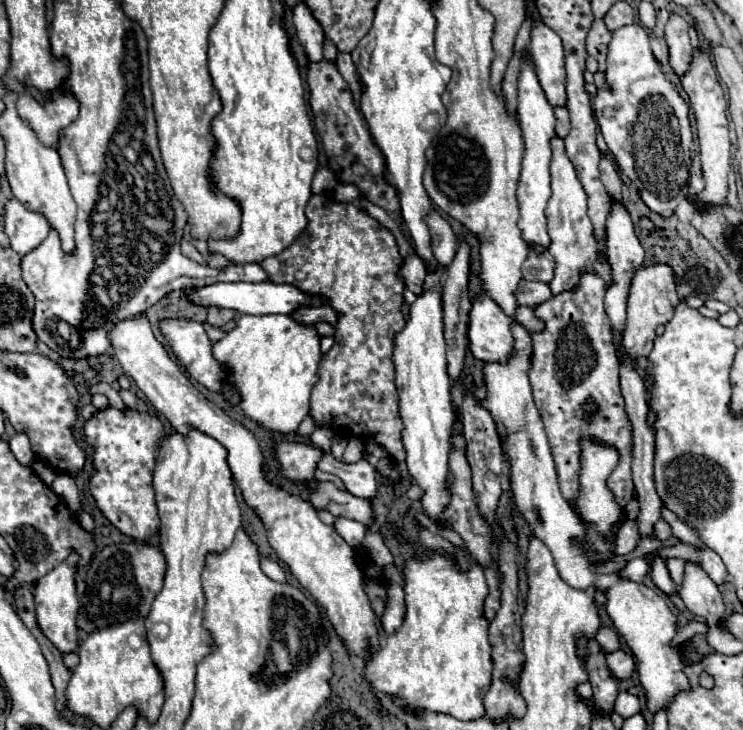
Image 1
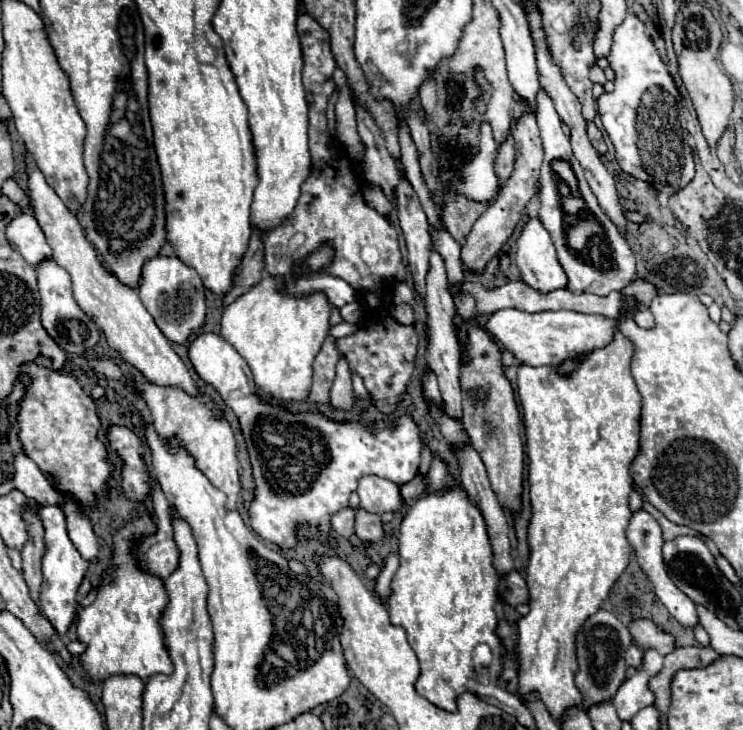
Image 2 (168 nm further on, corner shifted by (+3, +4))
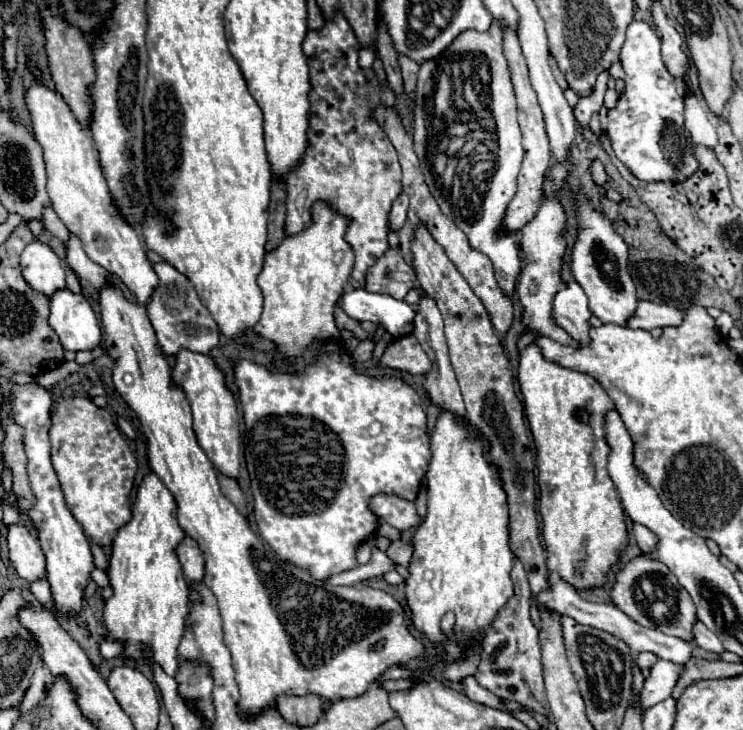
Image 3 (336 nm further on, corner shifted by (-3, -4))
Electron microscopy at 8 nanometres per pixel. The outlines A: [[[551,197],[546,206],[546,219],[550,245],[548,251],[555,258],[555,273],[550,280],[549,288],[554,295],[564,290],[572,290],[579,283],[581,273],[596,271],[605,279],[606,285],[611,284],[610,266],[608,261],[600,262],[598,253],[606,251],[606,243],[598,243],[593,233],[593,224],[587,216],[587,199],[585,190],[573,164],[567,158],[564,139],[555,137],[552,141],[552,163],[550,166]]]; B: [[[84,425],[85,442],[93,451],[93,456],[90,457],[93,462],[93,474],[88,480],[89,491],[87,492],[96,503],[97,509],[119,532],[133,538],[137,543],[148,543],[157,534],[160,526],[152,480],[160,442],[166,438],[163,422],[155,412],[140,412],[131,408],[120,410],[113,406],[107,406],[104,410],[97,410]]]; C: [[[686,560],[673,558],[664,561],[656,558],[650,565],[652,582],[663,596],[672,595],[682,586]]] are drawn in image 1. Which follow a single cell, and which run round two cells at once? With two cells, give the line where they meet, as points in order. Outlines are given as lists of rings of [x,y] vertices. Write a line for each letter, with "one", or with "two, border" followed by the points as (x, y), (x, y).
A: one
B: one
C: two, border (666, 561), (665, 566), (669, 578), (677, 589)

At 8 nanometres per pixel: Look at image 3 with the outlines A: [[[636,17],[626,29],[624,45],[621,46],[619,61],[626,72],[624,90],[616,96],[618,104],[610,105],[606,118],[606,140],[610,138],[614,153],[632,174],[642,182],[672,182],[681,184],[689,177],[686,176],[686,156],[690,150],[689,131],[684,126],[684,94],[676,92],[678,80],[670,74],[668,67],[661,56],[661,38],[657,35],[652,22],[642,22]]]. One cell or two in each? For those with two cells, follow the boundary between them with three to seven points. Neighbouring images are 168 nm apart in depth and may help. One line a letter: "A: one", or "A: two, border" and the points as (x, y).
A: one

